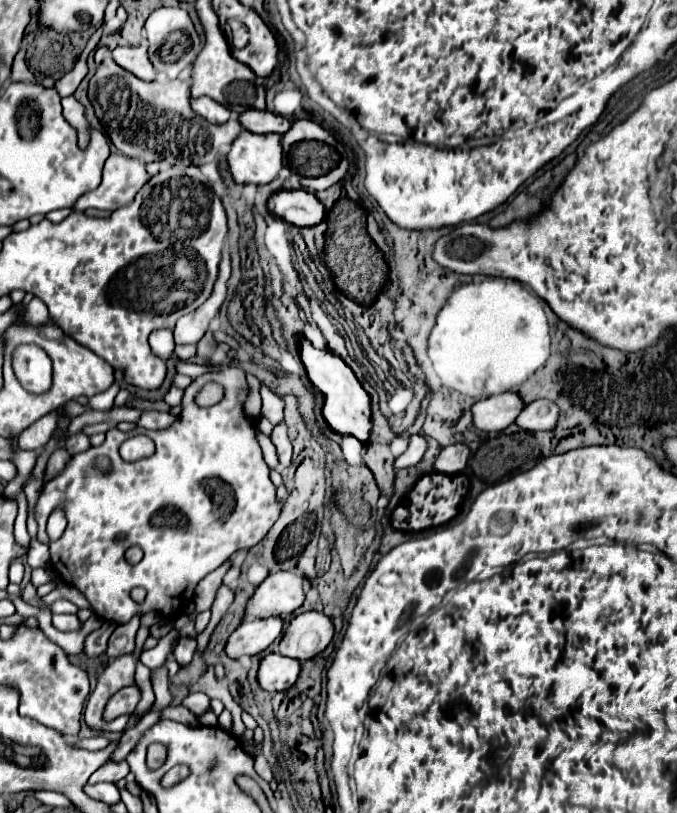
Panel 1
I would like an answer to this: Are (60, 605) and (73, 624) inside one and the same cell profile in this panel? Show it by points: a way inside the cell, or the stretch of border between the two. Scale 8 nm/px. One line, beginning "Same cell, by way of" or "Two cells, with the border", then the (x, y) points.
Two cells, with the border (53, 615), (65, 613), (76, 615)

